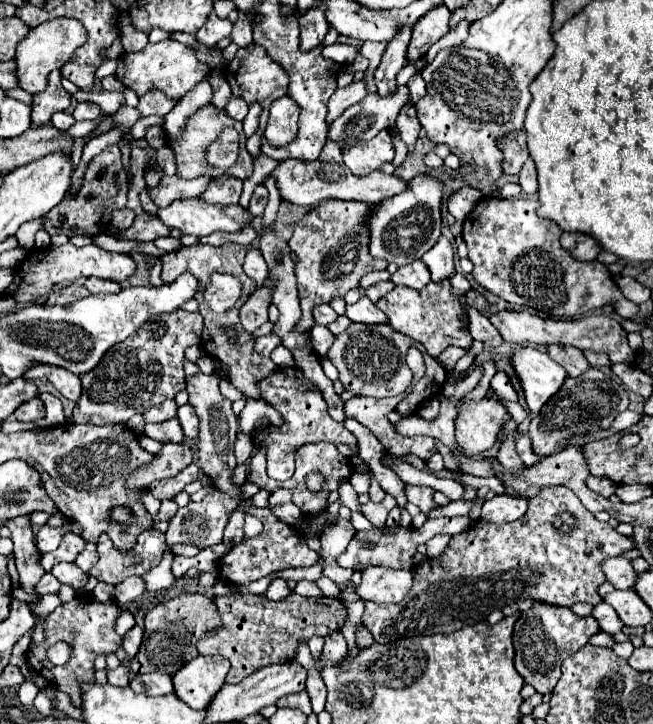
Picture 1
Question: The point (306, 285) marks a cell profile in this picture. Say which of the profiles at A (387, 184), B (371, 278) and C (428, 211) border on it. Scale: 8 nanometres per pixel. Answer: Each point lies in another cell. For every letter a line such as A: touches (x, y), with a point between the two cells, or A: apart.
A: touches (344, 200)
B: touches (369, 272)
C: touches (368, 239)

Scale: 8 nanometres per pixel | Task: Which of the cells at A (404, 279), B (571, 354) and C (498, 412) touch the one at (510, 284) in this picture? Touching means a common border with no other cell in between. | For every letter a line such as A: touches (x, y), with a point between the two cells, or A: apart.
A: apart
B: apart
C: apart

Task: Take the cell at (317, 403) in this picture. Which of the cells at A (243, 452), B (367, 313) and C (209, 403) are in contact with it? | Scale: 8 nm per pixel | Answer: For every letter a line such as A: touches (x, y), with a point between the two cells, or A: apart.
A: touches (253, 442)
B: apart
C: apart

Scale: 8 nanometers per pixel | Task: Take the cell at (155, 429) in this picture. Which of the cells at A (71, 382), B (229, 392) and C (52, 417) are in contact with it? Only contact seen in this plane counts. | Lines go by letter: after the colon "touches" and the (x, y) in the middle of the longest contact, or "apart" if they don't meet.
A: apart
B: apart
C: apart

